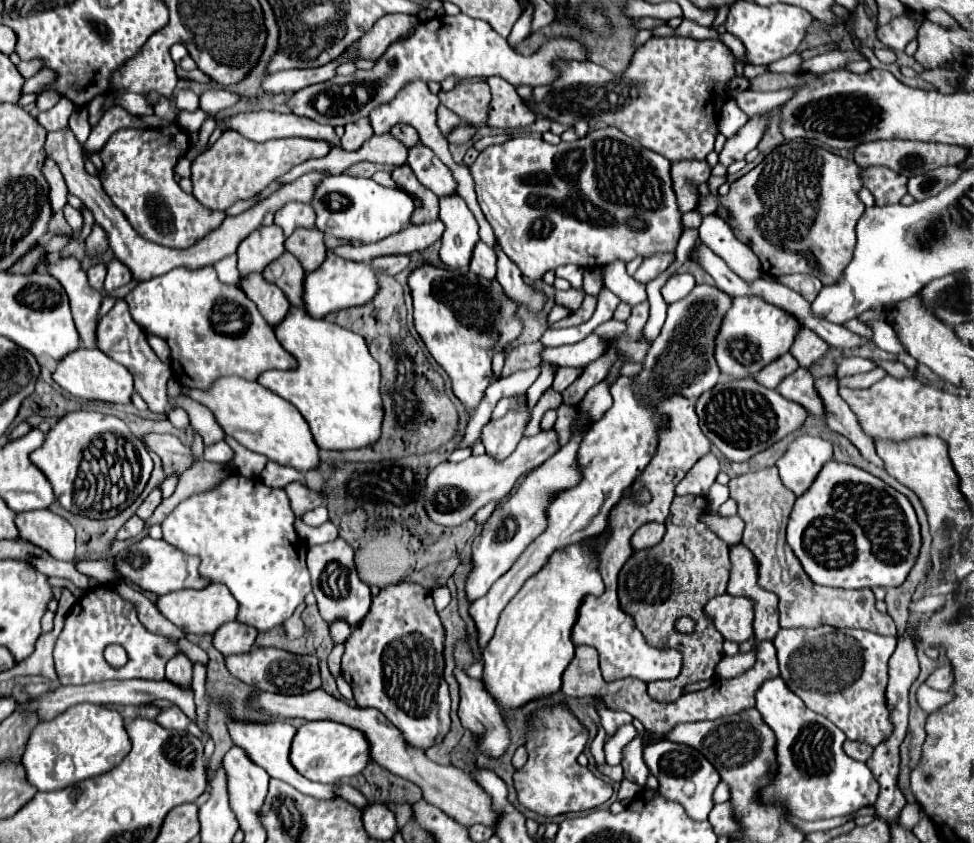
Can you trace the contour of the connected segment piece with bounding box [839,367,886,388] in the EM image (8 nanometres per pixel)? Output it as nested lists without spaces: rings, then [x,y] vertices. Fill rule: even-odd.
[[[880,367],[867,373],[855,374],[839,379],[839,386],[849,388],[867,388],[876,383],[886,375],[886,371]]]

